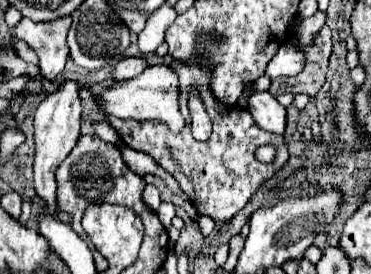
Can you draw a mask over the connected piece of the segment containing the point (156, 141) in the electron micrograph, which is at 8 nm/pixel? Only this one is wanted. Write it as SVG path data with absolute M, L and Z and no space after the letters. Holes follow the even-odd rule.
M173 61L173 67L175 69L191 69L191 89L195 87L199 91L199 95L203 99L203 105L205 105L205 109L207 109L207 113L211 117L211 123L213 123L213 131L211 131L211 137L207 141L197 141L191 135L191 113L189 113L189 93L191 93L191 89L183 89L181 97L179 97L181 113L183 113L183 117L187 121L185 129L179 135L171 135L165 129L165 125L157 123L157 121L123 121L119 117L107 117L107 113L103 113L103 115L115 127L115 131L125 141L125 145L129 145L131 149L137 149L137 151L143 151L143 153L151 155L165 171L169 171L179 181L181 189L193 199L199 215L209 215L215 221L229 221L237 211L241 211L245 207L245 203L261 187L261 183L265 179L269 179L275 171L279 171L281 165L287 161L287 147L285 147L283 135L275 135L275 133L267 133L265 129L259 129L259 125L255 125L255 119L251 117L251 113L245 111L243 107L229 107L229 105L219 103L213 97L213 93L209 91L209 73L205 69L199 69L199 65L195 61ZM263 145L273 145L279 157L275 157L271 163L257 161L255 151L259 147L263 147Z

